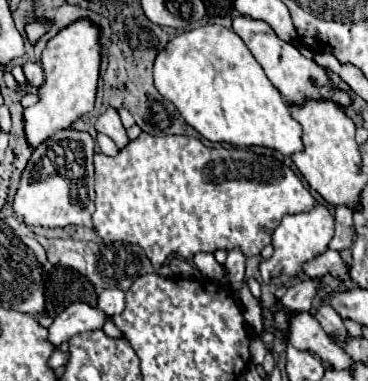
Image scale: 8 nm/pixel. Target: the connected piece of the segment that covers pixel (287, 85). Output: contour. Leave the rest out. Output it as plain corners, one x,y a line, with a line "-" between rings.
238,16
232,20
232,30
244,40
244,44
248,46
252,56
260,62
266,76
280,90
280,94
286,98
286,102
304,102
306,98
332,98
342,108
350,104
350,98
346,92
334,90
334,86
328,78
328,72
322,66
318,66
310,58
304,58
294,44
282,42
264,20
254,20
250,16

